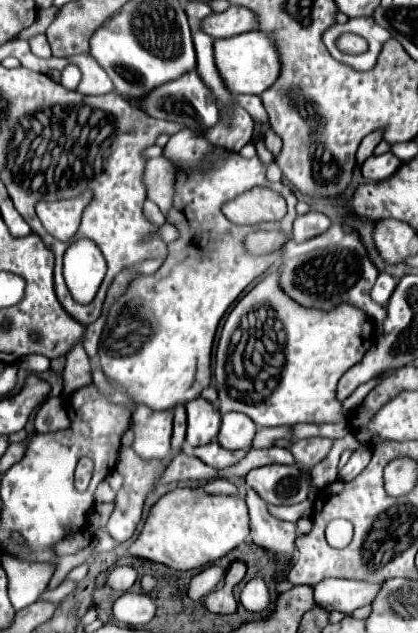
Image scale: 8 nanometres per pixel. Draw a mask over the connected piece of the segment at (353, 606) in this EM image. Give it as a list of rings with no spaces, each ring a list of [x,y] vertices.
[[[325,578],[315,586],[315,602],[329,612],[353,612],[373,602],[383,582],[347,580],[347,578]]]

